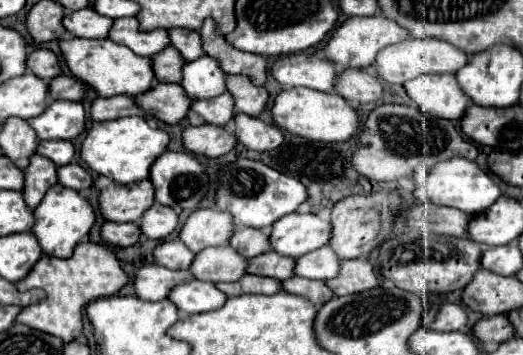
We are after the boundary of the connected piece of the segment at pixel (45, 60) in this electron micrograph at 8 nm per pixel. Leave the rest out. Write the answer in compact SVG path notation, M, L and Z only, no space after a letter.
M36 49L28 55L28 69L36 77L50 81L52 77L60 75L60 59L50 49Z

